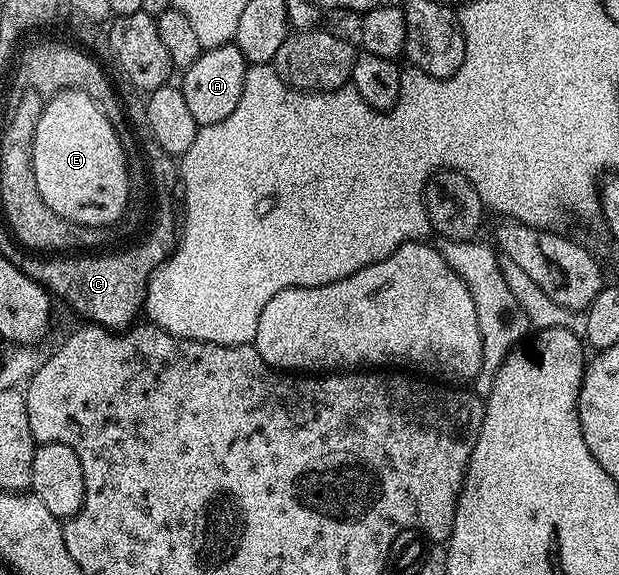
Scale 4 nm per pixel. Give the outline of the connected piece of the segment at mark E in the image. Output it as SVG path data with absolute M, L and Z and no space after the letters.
M65 89L63 92L56 94L51 101L43 107L43 114L37 123L37 131L33 139L33 175L37 179L37 191L41 191L41 199L49 207L53 207L53 211L57 211L57 215L63 217L64 221L72 221L73 223L81 223L89 227L111 227L116 223L122 222L129 208L131 201L131 183L130 175L127 173L126 155L123 153L122 145L118 141L114 127L109 123L109 119L103 114L102 108L97 101L92 101L89 94L81 89Z

